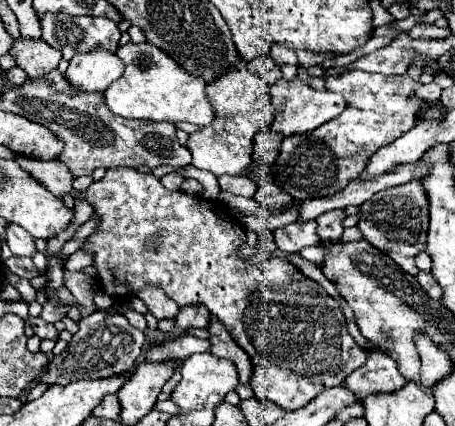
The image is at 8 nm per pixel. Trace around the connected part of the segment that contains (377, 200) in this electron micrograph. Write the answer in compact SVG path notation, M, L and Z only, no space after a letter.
M410 182L374 194L372 200L360 206L358 218L358 230L362 232L364 240L374 244L380 252L386 252L386 256L390 256L404 272L416 276L414 258L418 252L424 250L424 240L428 232L428 200L422 184Z

